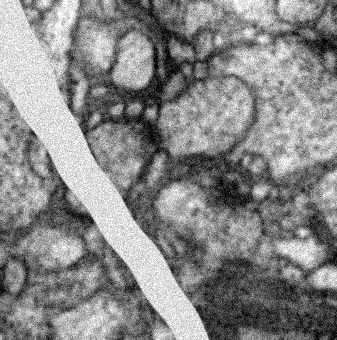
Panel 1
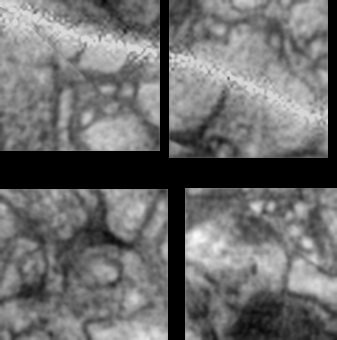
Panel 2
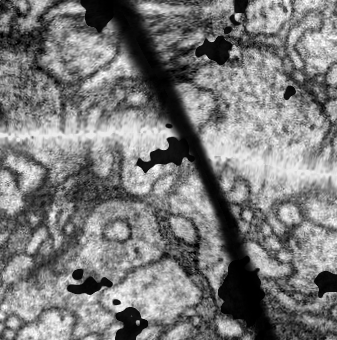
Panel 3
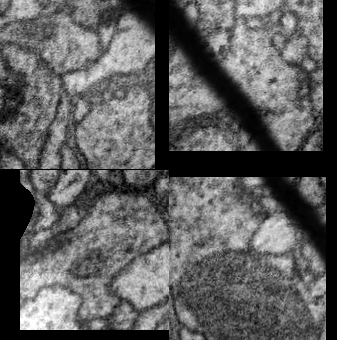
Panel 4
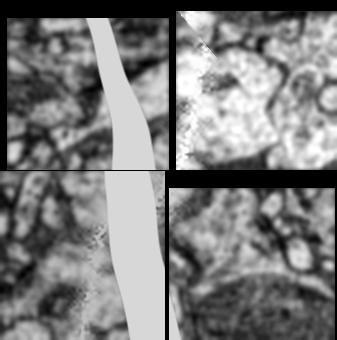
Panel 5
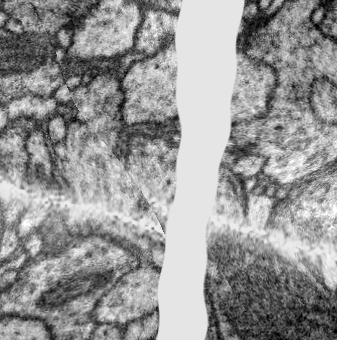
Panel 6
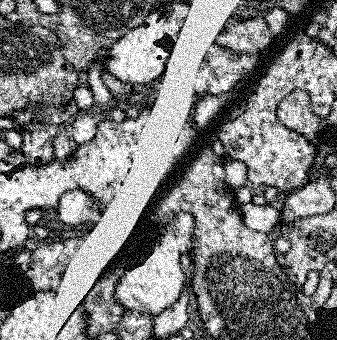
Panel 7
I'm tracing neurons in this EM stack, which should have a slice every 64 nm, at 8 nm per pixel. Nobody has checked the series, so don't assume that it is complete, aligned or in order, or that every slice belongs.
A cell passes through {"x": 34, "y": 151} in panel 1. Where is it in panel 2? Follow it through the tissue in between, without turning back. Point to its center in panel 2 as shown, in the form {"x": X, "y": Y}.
{"x": 64, "y": 144}

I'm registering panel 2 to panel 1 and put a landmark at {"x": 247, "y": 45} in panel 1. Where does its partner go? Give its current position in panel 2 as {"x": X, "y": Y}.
{"x": 206, "y": 35}

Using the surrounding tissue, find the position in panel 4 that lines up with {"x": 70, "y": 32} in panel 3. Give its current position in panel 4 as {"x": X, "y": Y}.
{"x": 78, "y": 22}

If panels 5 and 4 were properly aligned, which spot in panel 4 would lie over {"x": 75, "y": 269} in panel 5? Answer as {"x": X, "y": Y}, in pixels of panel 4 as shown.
{"x": 120, "y": 224}

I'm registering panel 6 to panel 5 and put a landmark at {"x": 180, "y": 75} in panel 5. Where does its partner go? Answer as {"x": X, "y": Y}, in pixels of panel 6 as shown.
{"x": 119, "y": 28}

